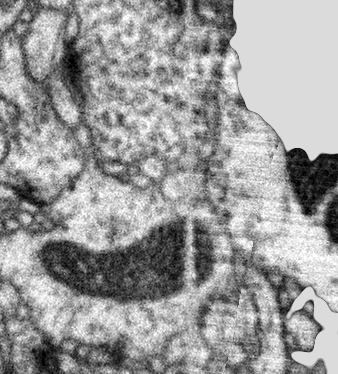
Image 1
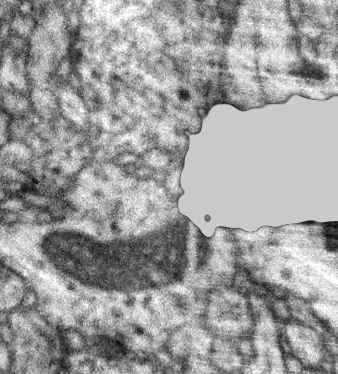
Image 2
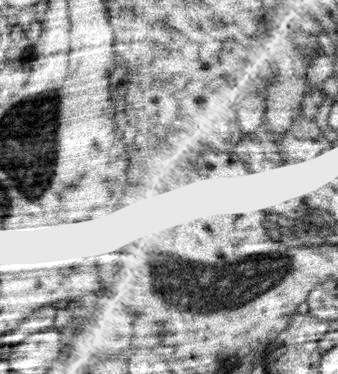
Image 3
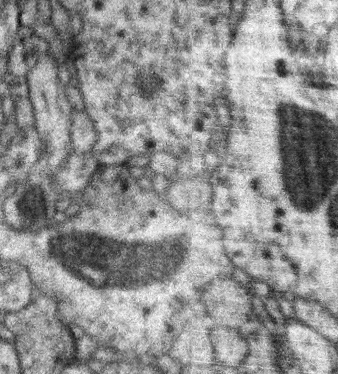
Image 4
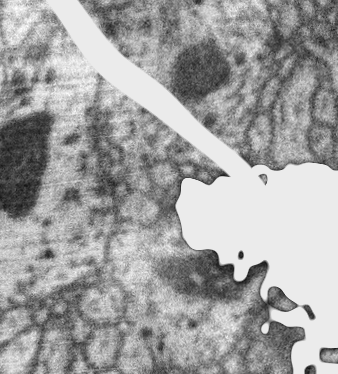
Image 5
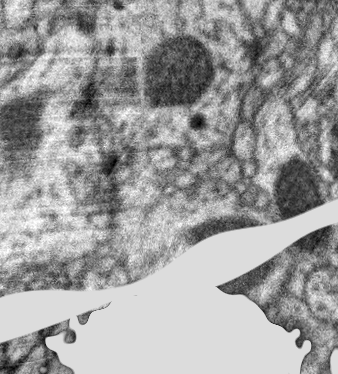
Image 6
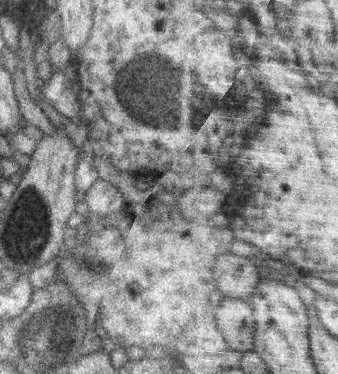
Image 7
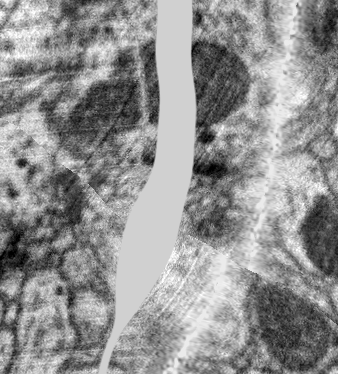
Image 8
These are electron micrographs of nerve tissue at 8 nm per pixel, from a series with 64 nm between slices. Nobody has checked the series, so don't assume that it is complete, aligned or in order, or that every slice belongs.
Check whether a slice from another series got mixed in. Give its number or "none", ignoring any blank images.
none

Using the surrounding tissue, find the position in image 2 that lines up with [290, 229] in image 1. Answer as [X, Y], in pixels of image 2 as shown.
[287, 238]

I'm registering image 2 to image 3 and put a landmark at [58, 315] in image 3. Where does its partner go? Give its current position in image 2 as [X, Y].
[286, 306]

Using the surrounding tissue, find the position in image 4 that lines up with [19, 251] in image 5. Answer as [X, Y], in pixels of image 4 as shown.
[305, 239]

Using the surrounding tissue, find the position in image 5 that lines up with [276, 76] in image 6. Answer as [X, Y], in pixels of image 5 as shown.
[293, 73]

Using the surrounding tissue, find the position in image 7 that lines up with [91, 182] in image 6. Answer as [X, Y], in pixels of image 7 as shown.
[246, 186]

